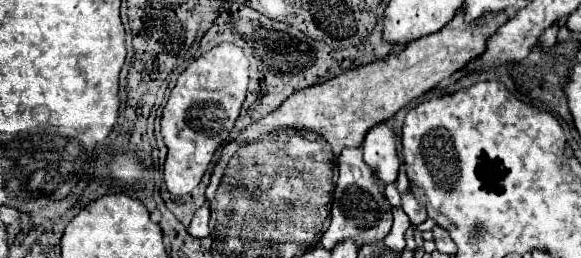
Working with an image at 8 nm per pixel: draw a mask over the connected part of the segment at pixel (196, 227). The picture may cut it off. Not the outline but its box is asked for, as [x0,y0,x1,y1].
[188,205,210,237]

